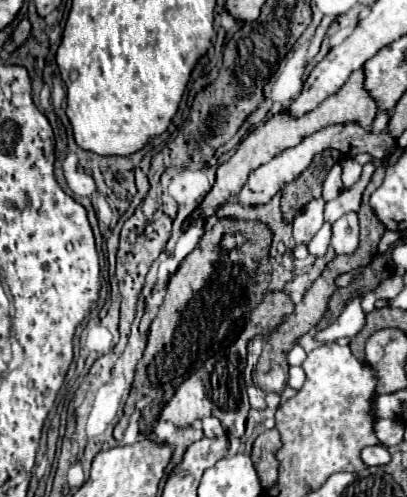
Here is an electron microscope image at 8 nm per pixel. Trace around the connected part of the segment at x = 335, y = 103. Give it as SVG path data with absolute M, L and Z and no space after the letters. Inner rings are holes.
M356 70L356 72L350 74L348 82L346 82L336 94L328 96L318 108L310 110L308 114L304 114L304 116L300 116L300 118L290 118L286 112L280 112L280 114L272 116L266 124L258 126L248 138L242 140L242 144L238 146L238 150L234 152L234 156L232 156L230 160L226 160L224 164L218 166L214 186L212 186L210 192L204 196L204 200L200 202L200 206L188 216L188 220L184 222L182 230L192 228L192 226L196 224L196 220L208 220L208 218L212 218L212 216L216 214L216 210L218 210L228 198L232 198L234 194L238 194L238 192L242 190L242 186L246 184L248 174L250 174L252 170L256 170L258 166L266 164L270 158L278 156L282 150L296 146L298 142L302 142L302 138L310 136L310 134L314 134L314 132L318 132L318 130L322 130L322 128L326 128L326 126L332 126L334 122L358 122L360 126L366 126L366 128L368 128L368 126L372 124L376 112L378 112L378 108L376 108L374 100L372 100L372 98L366 94L366 90L362 88L362 70Z

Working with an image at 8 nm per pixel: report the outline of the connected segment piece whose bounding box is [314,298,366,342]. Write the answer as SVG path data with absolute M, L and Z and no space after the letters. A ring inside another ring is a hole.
M356 298L344 308L344 312L338 316L338 320L334 320L330 326L326 326L322 330L316 330L314 340L336 342L338 338L352 338L362 330L364 318L366 318L366 314L360 306L360 298Z

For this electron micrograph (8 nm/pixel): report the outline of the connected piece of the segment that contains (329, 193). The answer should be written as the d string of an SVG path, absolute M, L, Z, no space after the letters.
M336 164L330 174L324 180L324 188L322 188L322 198L324 200L334 200L342 190L342 180L340 180L340 164Z

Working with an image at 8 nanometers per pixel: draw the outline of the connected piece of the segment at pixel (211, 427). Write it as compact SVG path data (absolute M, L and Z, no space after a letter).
M202 418L202 428L204 428L204 434L208 436L208 438L216 438L216 436L222 436L224 434L224 430L222 430L222 426L220 426L220 420L218 418Z

